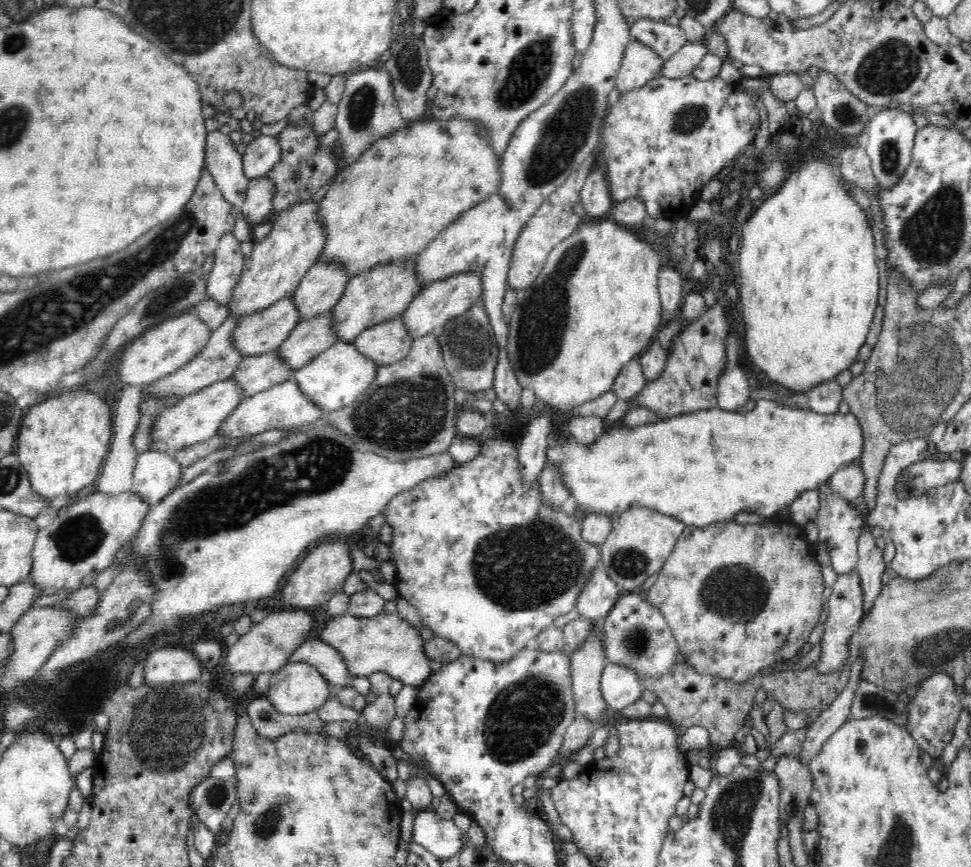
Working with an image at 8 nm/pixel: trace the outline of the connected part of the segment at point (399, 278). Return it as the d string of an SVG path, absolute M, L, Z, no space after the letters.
M418 254L402 261L388 261L375 265L366 272L349 278L341 300L334 306L337 335L342 341L353 342L359 332L380 321L390 321L394 317L403 317L412 300L421 291L421 276L417 273Z

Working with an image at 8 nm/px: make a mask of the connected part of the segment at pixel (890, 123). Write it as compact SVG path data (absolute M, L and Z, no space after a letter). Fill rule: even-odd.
M886 107L881 108L878 114L872 118L866 131L868 143L865 149L871 160L875 180L882 187L890 187L899 179L899 176L902 176L911 161L917 131L916 124L909 113Z

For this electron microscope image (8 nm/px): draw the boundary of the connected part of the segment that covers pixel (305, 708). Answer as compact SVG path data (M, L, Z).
M290 661L273 673L266 698L282 714L300 716L318 710L332 696L325 676L305 661Z

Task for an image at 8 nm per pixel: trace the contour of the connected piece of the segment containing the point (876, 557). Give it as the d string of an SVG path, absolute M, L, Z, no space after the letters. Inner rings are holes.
M864 530L857 542L857 571L863 596L863 614L872 606L882 590L882 573L885 571L882 548L876 545L876 537Z

